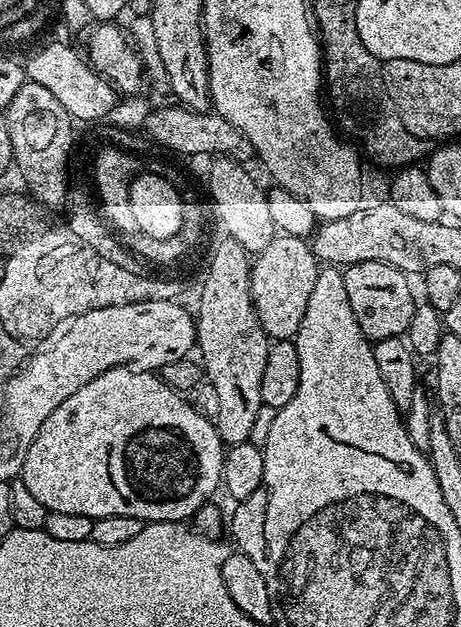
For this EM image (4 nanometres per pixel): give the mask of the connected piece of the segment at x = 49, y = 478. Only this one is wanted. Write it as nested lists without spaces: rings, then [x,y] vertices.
[[[131,366],[115,367],[94,377],[94,381],[86,381],[86,385],[82,385],[78,389],[78,393],[70,393],[70,397],[66,397],[66,401],[62,401],[62,405],[58,405],[58,409],[54,409],[54,413],[50,413],[50,417],[46,417],[42,429],[38,429],[38,437],[34,437],[34,441],[26,453],[22,482],[26,485],[26,489],[30,489],[30,493],[34,493],[34,497],[38,501],[42,501],[42,505],[48,511],[82,513],[82,517],[90,517],[93,520],[125,515],[139,519],[145,525],[149,523],[184,523],[195,516],[196,511],[207,504],[212,499],[211,495],[221,486],[220,474],[226,450],[226,444],[221,441],[216,432],[215,422],[209,416],[207,419],[198,408],[191,407],[184,399],[187,398],[164,383],[159,374],[133,369]]]

